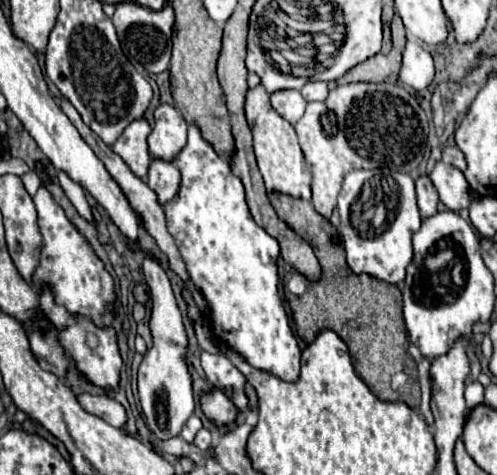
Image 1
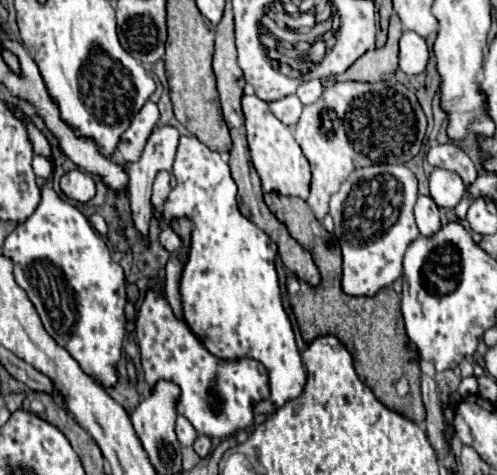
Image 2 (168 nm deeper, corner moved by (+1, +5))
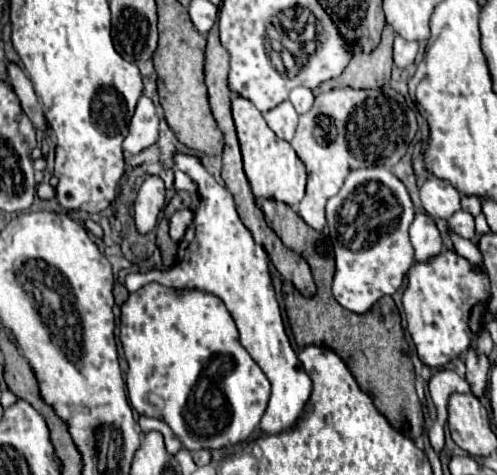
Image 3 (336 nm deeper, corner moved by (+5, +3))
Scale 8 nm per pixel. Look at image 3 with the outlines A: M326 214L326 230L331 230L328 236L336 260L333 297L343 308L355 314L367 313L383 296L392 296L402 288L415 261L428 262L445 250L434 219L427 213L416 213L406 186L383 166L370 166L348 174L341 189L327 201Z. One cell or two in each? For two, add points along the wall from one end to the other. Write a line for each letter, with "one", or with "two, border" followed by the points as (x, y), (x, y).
A: two, border (416, 213), (407, 231), (415, 260)

